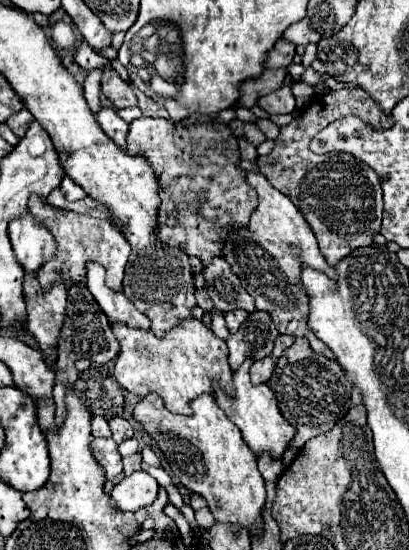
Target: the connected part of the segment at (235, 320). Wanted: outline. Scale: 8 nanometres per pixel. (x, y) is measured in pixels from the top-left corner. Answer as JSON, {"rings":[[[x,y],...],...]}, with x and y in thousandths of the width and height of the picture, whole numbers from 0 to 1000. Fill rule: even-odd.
{"rings":[[[575,564],[575,567],[555,567],[555,571],[550,571],[550,582],[555,582],[555,593],[560,593],[565,607],[584,600],[584,593],[589,593],[589,585],[594,585],[599,578],[604,578],[604,571],[599,571],[594,564]]]}

